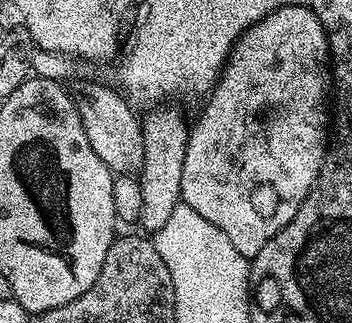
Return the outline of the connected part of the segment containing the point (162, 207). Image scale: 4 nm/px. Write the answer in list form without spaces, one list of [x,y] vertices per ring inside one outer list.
[[[151,111],[147,119],[145,115],[142,125],[145,155],[143,168],[137,173],[143,198],[138,226],[144,227],[144,232],[154,233],[161,229],[161,225],[165,225],[165,221],[169,221],[173,209],[181,201],[181,173],[187,152],[189,123],[175,111]]]

